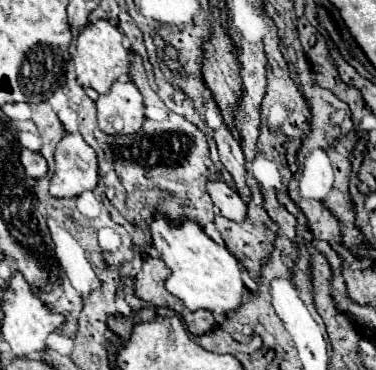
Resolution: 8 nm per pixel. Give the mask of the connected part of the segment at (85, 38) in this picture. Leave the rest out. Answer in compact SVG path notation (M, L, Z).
M97 20L87 24L77 38L73 62L75 62L77 80L81 86L89 86L97 94L109 92L111 84L121 74L129 72L129 50L123 46L123 34L119 32L119 28L111 26L107 20Z

